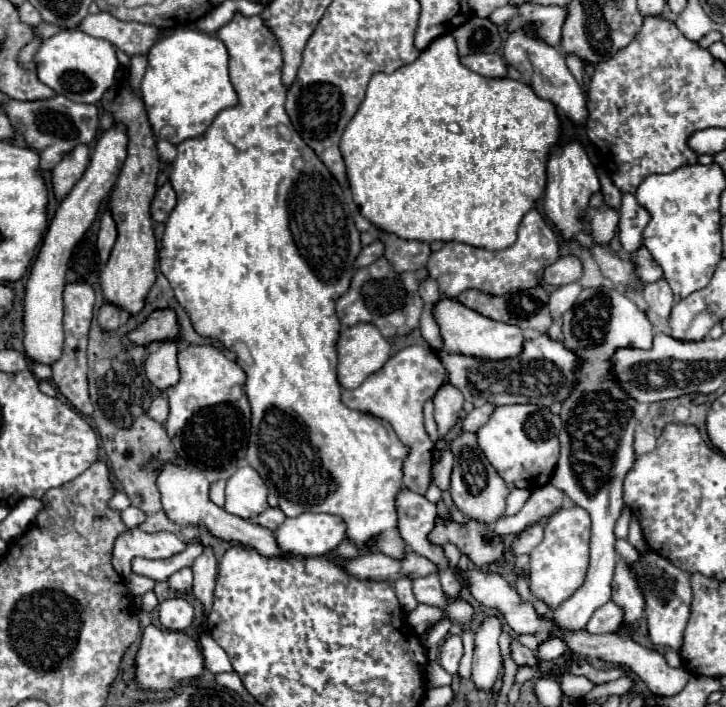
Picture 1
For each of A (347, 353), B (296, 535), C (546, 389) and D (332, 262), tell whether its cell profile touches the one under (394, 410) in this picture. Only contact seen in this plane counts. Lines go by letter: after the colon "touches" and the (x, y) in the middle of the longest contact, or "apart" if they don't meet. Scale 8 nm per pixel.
A: touches (368, 376)
B: apart
C: touches (442, 363)
D: touches (389, 424)

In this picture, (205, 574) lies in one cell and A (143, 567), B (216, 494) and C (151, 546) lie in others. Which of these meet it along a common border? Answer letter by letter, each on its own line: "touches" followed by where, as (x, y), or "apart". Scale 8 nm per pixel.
A: touches (197, 557)
B: apart
C: apart

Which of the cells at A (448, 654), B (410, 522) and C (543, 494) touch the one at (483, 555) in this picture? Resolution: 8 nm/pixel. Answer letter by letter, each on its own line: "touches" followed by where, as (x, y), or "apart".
A: apart
B: touches (431, 534)
C: touches (495, 531)

